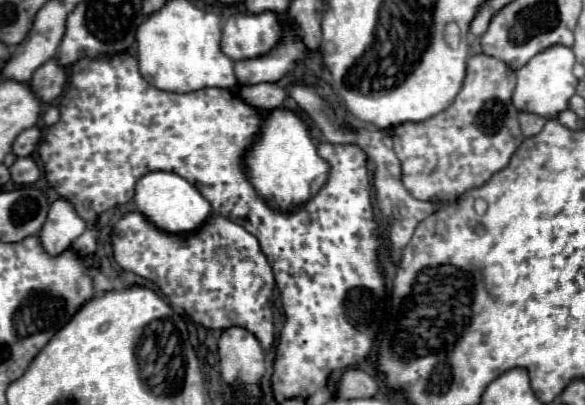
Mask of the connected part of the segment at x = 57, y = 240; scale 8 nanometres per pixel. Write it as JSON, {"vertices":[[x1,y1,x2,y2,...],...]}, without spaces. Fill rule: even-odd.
{"vertices":[[58,199,50,205,48,221,40,231,44,249,52,255,66,251,86,229,84,219,76,213,74,205,66,199]]}

